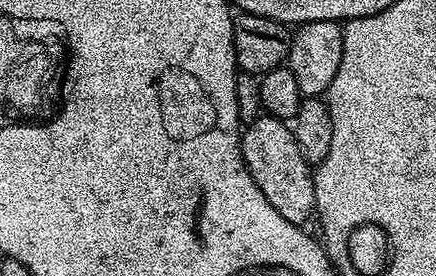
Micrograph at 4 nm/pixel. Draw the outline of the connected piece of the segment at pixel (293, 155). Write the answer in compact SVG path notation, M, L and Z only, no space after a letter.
M262 116L248 123L241 136L241 155L255 184L259 184L259 192L267 196L271 208L275 208L283 220L305 224L309 217L314 217L317 208L314 171L303 152L299 152L292 129L282 119Z

